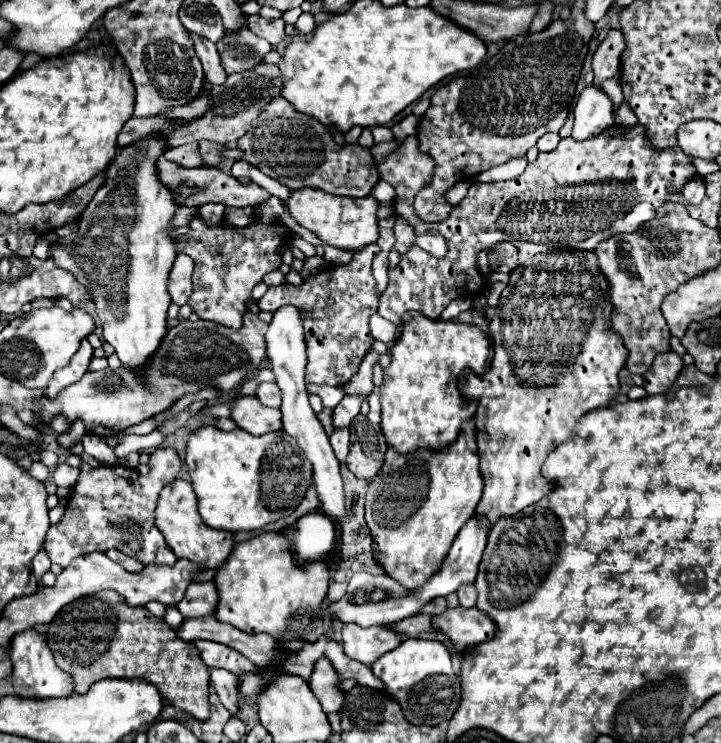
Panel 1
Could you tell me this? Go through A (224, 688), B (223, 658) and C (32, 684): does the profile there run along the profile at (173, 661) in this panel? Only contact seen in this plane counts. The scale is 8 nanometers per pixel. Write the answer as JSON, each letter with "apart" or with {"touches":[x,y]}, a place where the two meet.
{"A":{"touches":[209,679]},"B":{"touches":[199,654]},"C":{"touches":[58,666]}}

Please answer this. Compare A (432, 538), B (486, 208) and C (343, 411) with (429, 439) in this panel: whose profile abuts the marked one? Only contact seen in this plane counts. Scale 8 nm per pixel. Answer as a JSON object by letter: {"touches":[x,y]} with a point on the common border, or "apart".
{"A":{"touches":[430,449]},"B":{"touches":[423,314]},"C":"apart"}

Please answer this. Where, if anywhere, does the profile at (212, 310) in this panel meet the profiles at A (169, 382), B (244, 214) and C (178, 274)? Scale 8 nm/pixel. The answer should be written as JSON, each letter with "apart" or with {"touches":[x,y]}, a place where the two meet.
{"A":{"touches":[224,324]},"B":{"touches":[238,226]},"C":{"touches":[192,274]}}

